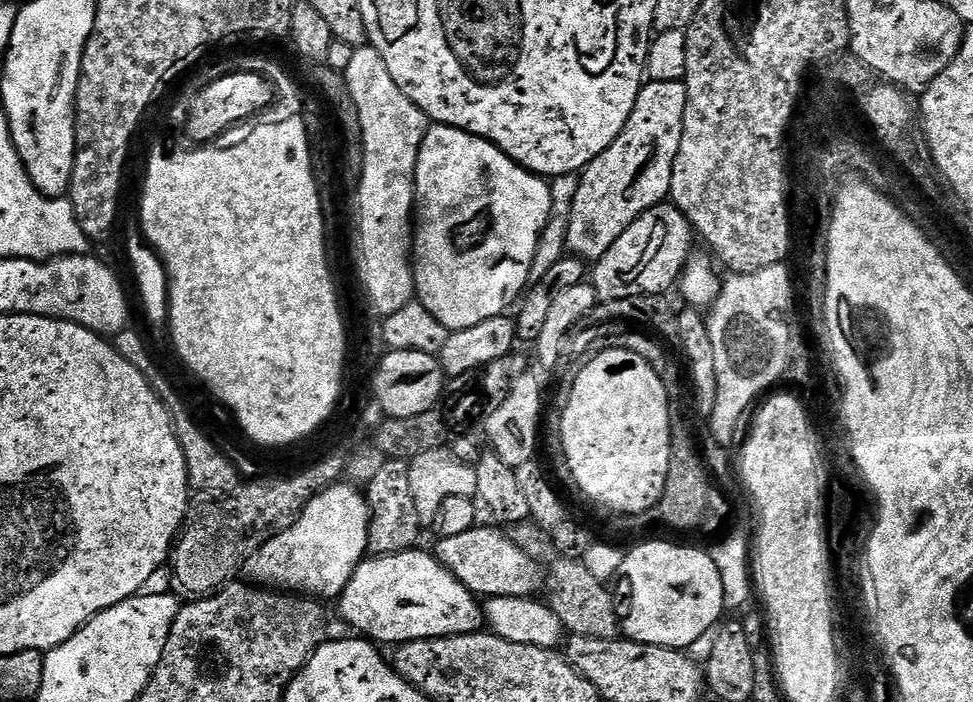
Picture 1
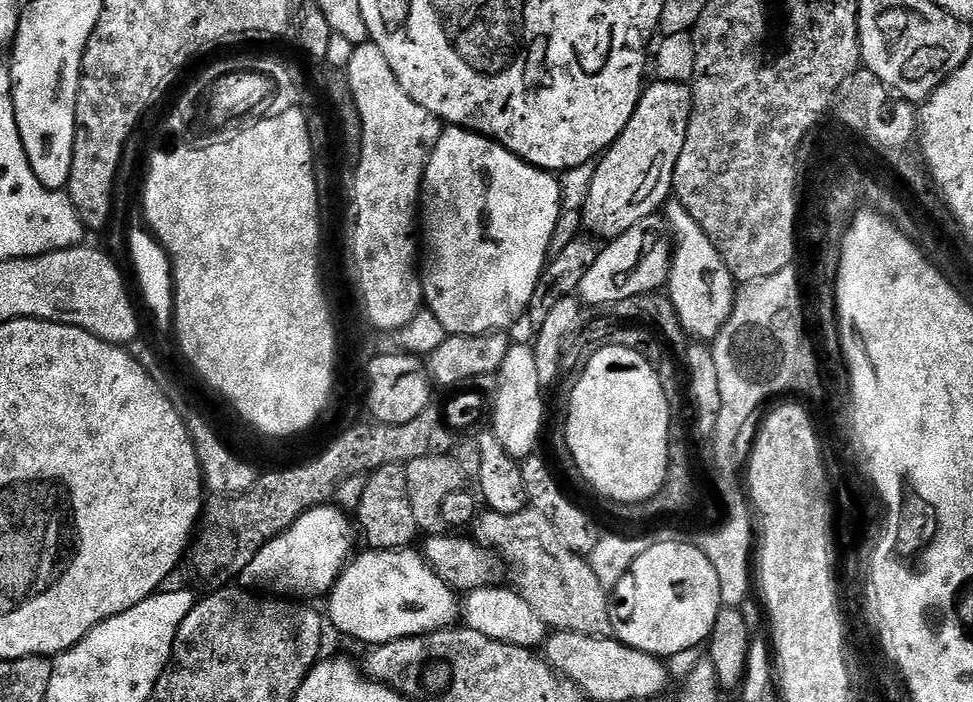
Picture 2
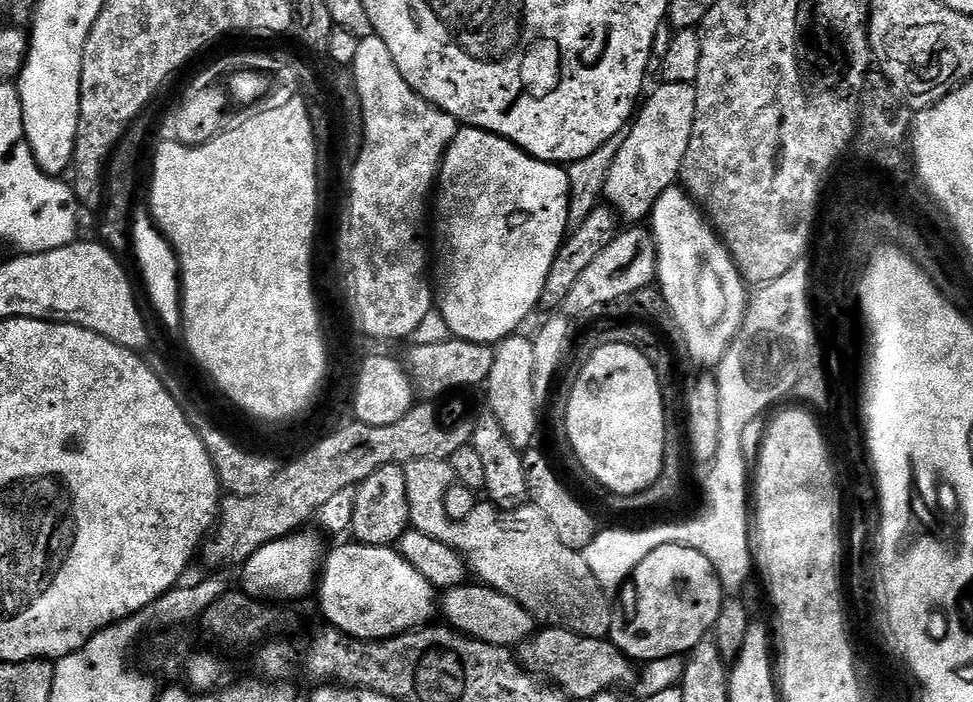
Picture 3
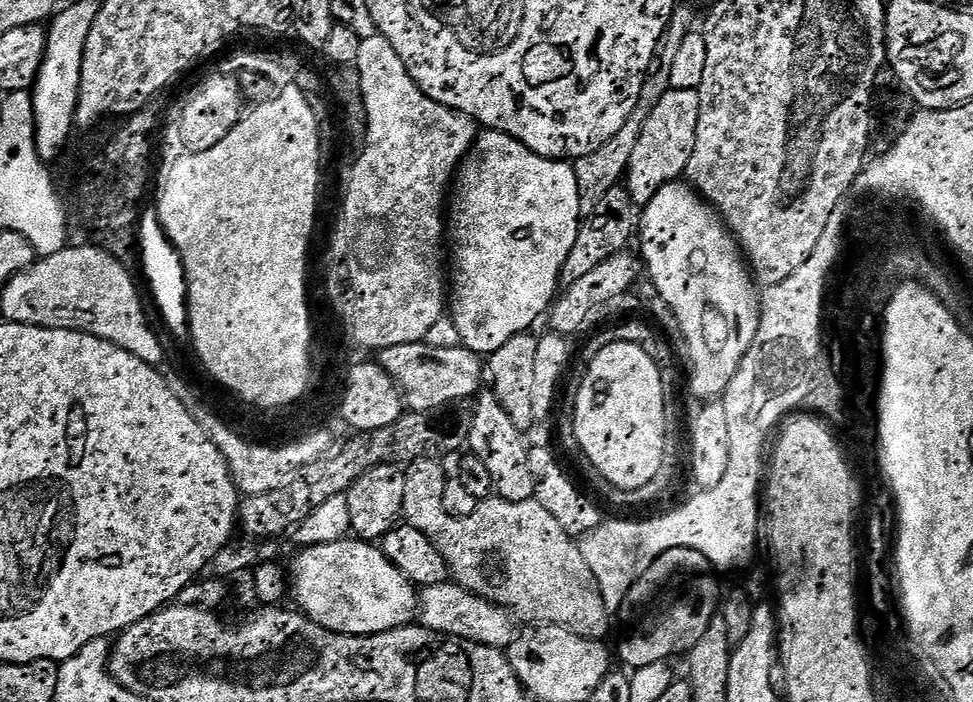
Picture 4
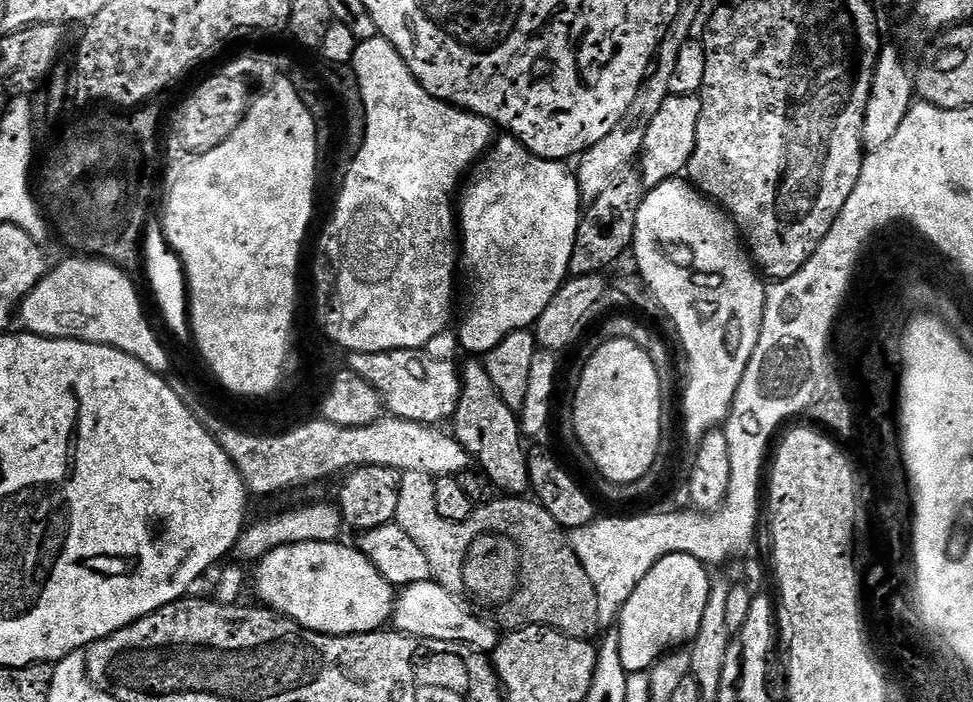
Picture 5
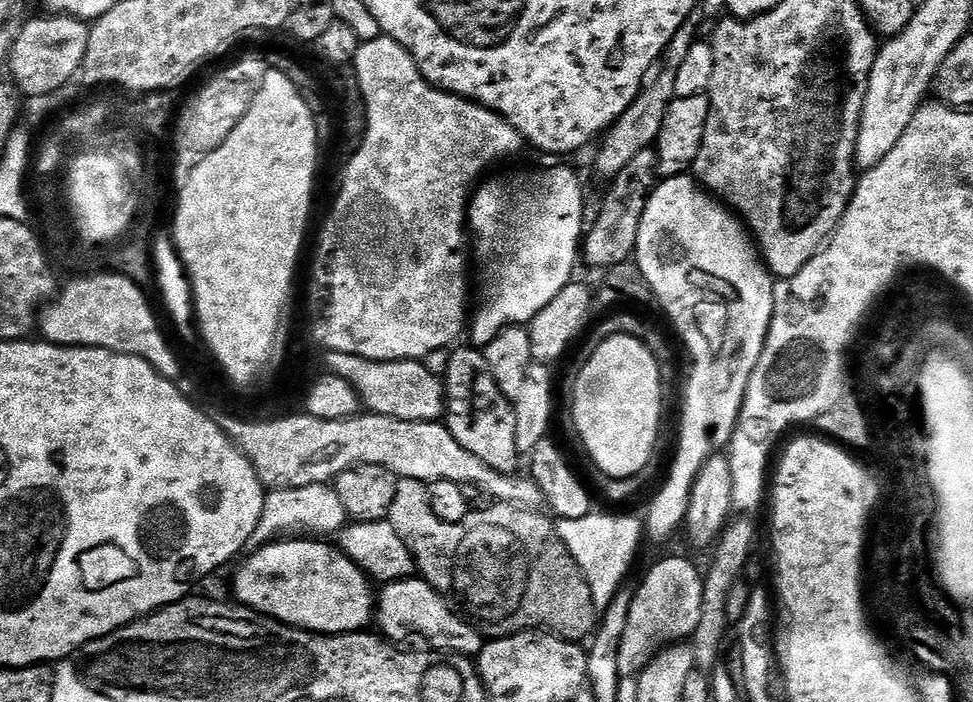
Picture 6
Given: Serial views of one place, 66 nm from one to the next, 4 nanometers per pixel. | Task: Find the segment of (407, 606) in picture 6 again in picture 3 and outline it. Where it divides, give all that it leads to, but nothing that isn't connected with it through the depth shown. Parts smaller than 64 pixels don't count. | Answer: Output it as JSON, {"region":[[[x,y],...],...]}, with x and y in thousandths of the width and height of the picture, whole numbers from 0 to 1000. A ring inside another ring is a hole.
{"region":[[[481,836],[461,838],[454,849],[454,872],[456,866],[456,877],[461,883],[457,885],[468,899],[499,917],[515,920],[527,920],[526,917],[530,916],[533,919],[548,905],[549,880],[534,860],[529,860],[527,855],[507,842],[506,838]]]}

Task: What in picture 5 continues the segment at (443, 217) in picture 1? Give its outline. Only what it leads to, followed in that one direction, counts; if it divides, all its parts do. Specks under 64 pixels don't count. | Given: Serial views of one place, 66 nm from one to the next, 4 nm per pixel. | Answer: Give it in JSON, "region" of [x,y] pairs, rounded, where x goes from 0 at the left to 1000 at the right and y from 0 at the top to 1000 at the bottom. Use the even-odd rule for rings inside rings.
{"region":[[[518,191],[515,195],[488,235],[471,285],[475,382],[481,386],[485,397],[485,429],[477,444],[471,480],[472,494],[477,501],[481,500],[481,504],[501,504],[525,473],[543,470],[550,463],[561,436],[565,436],[573,413],[585,397],[586,368],[598,312],[598,289],[591,244],[587,238],[584,241],[583,232],[559,228],[549,221],[529,194]]]}

